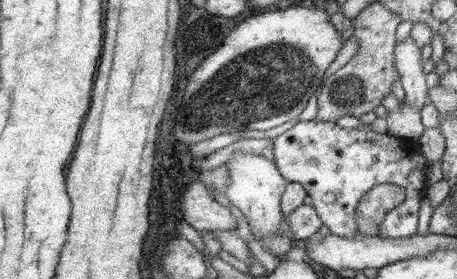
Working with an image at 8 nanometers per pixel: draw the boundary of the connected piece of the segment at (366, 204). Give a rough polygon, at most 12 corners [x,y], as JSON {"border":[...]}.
{"border":[[373,186],[355,208],[357,230],[377,236],[405,189]]}

